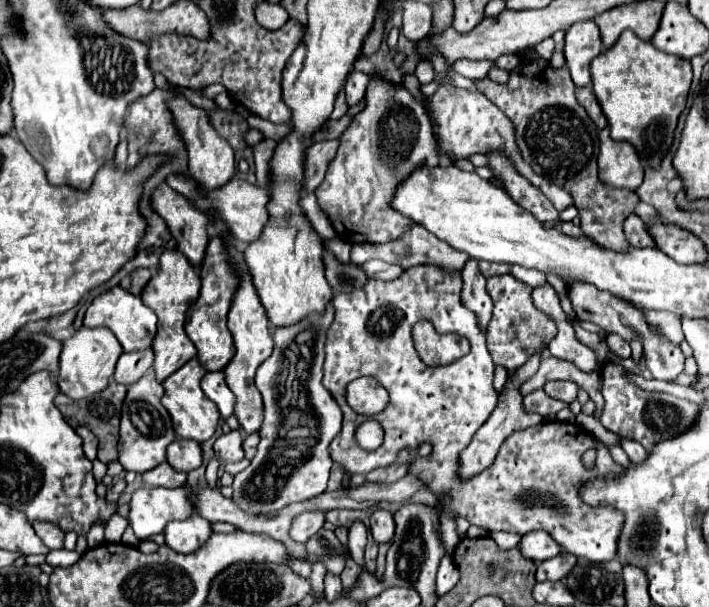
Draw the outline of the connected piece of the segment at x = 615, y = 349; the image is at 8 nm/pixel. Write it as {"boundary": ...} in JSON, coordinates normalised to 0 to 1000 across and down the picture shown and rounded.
{"boundary":[[[859,550],[856,554],[856,570],[862,573],[862,580],[867,583],[867,586],[873,586],[873,590],[887,590],[890,586],[890,573],[887,573],[887,563],[882,563],[876,554],[870,554],[870,550]]]}

